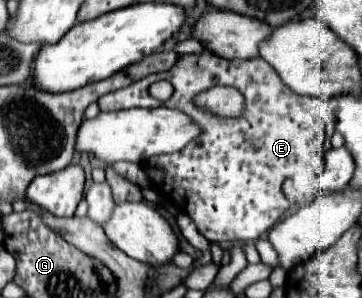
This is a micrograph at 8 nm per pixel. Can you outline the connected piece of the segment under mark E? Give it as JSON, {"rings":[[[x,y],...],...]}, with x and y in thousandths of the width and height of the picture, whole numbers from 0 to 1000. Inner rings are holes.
{"rings":[[[508,181],[497,195],[497,215],[486,215],[464,242],[436,242],[420,255],[403,255],[381,275],[365,275],[359,289],[298,309],[271,336],[271,356],[282,376],[298,369],[337,369],[337,362],[486,362],[514,376],[536,409],[558,423],[558,450],[525,477],[503,510],[459,517],[414,530],[392,550],[392,564],[409,577],[425,624],[475,664],[486,691],[514,711],[530,745],[541,752],[547,779],[575,799],[580,812],[702,812],[713,805],[735,772],[746,772],[762,738],[796,705],[796,671],[779,651],[779,611],[807,591],[823,564],[845,557],[867,517],[878,517],[895,497],[895,403],[878,389],[890,383],[890,342],[867,322],[829,322],[812,315],[762,248],[762,235],[729,201],[729,195],[696,195],[696,201],[624,201],[597,181]],[[431,268],[464,268],[481,289],[481,315],[470,336],[442,342],[425,336],[409,315],[409,289]],[[586,289],[646,289],[657,295],[680,329],[680,369],[669,396],[619,396],[597,383],[575,383],[575,369],[558,369],[541,356],[541,322],[552,309],[580,302]]]}

